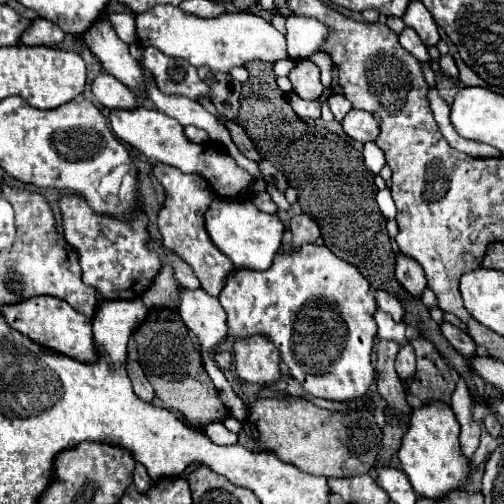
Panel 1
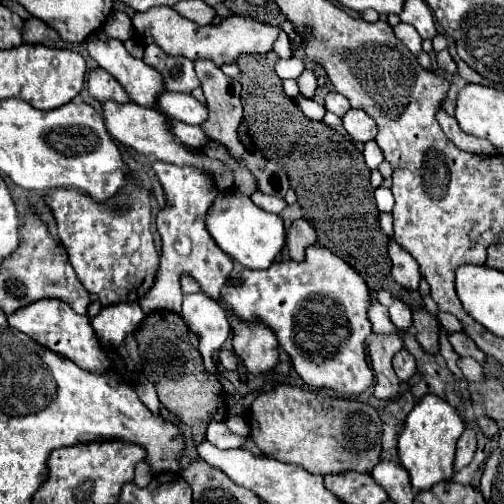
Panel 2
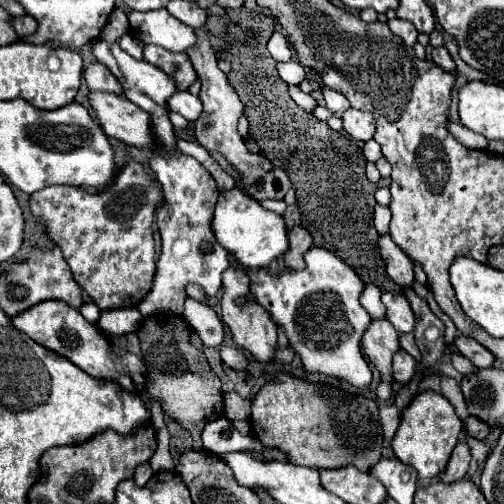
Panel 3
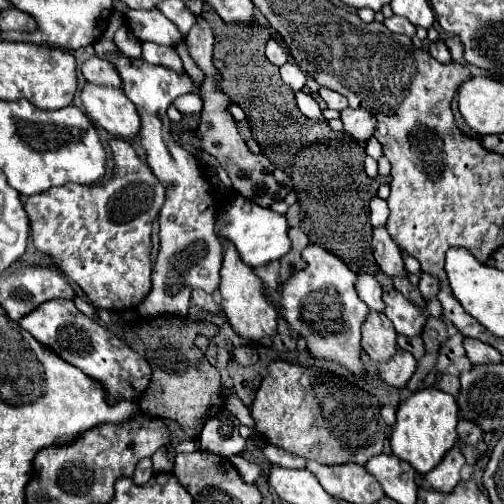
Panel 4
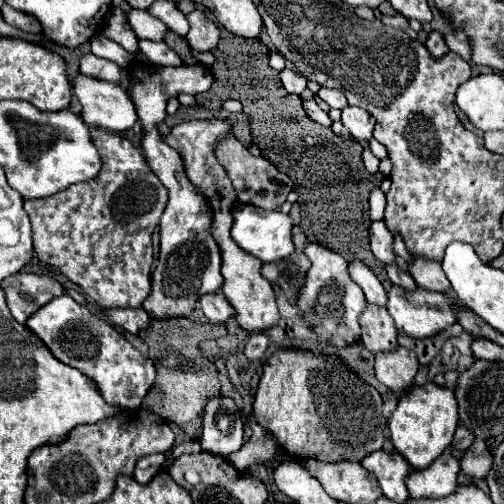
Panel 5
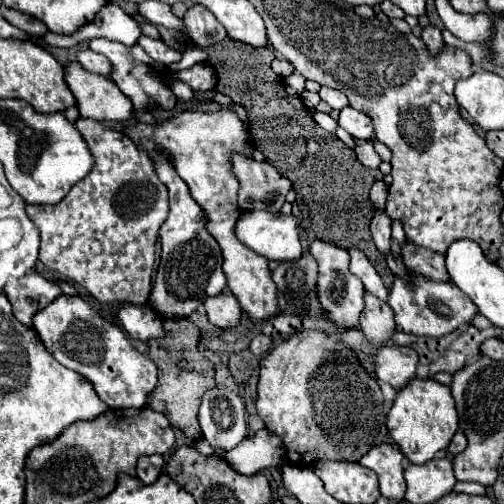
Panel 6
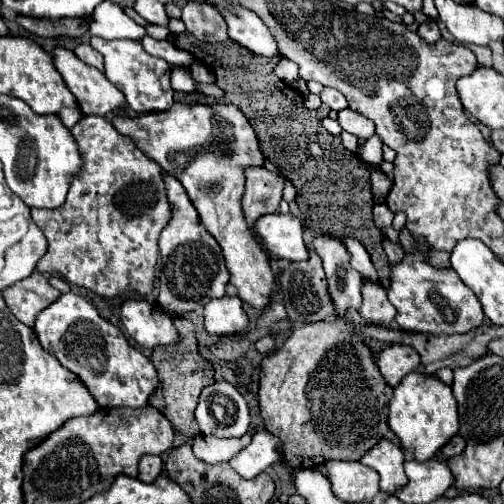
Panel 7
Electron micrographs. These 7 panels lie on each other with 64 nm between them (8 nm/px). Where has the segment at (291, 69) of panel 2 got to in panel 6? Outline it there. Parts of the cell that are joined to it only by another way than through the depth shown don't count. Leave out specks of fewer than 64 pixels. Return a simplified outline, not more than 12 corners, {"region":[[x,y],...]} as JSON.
{"region":[[296,72],[284,78],[290,94],[302,94],[306,78]]}

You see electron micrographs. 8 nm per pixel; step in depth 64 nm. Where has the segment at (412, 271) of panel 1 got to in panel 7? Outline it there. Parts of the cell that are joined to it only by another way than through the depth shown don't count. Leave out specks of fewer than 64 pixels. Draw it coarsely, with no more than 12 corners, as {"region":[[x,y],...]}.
{"region":[[386,204],[374,206],[374,224],[386,238],[394,214]]}

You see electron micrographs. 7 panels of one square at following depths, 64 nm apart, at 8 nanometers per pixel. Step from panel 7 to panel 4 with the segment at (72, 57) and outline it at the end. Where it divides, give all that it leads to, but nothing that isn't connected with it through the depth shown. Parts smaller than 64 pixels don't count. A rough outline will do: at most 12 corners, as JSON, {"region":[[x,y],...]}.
{"region":[[86,84],[84,112],[108,134],[140,136],[122,90]]}

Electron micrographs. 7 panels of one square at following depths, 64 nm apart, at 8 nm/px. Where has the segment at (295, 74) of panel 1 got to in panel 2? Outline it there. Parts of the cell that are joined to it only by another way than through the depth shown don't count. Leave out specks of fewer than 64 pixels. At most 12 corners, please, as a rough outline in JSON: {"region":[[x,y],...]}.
{"region":[[306,70],[296,78],[300,94],[314,98],[316,74]]}

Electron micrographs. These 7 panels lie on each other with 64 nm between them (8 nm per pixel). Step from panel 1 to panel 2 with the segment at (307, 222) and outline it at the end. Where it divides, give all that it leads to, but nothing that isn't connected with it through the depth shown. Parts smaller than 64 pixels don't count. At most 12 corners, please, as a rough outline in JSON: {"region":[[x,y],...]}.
{"region":[[298,218],[286,242],[290,258],[302,260],[306,246],[316,242],[316,230]]}

